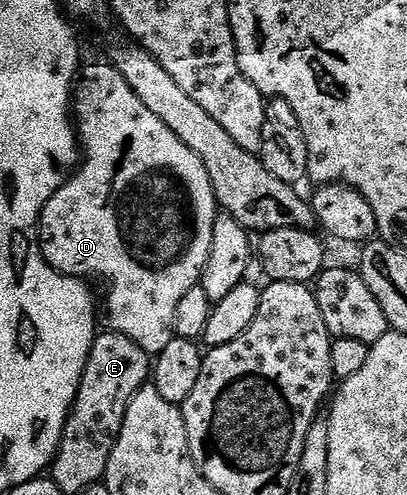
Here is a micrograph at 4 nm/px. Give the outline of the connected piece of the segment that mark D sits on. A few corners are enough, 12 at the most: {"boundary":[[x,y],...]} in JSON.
{"boundary":[[111,64],[74,86],[82,160],[42,211],[149,355],[199,286],[206,163]]}

